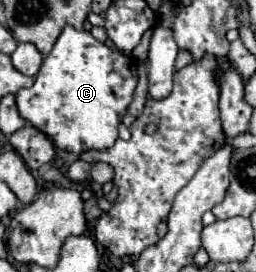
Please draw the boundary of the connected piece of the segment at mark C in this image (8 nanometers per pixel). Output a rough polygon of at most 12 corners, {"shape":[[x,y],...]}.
{"shape":[[67,25],[17,93],[57,149],[107,151],[137,65]]}

